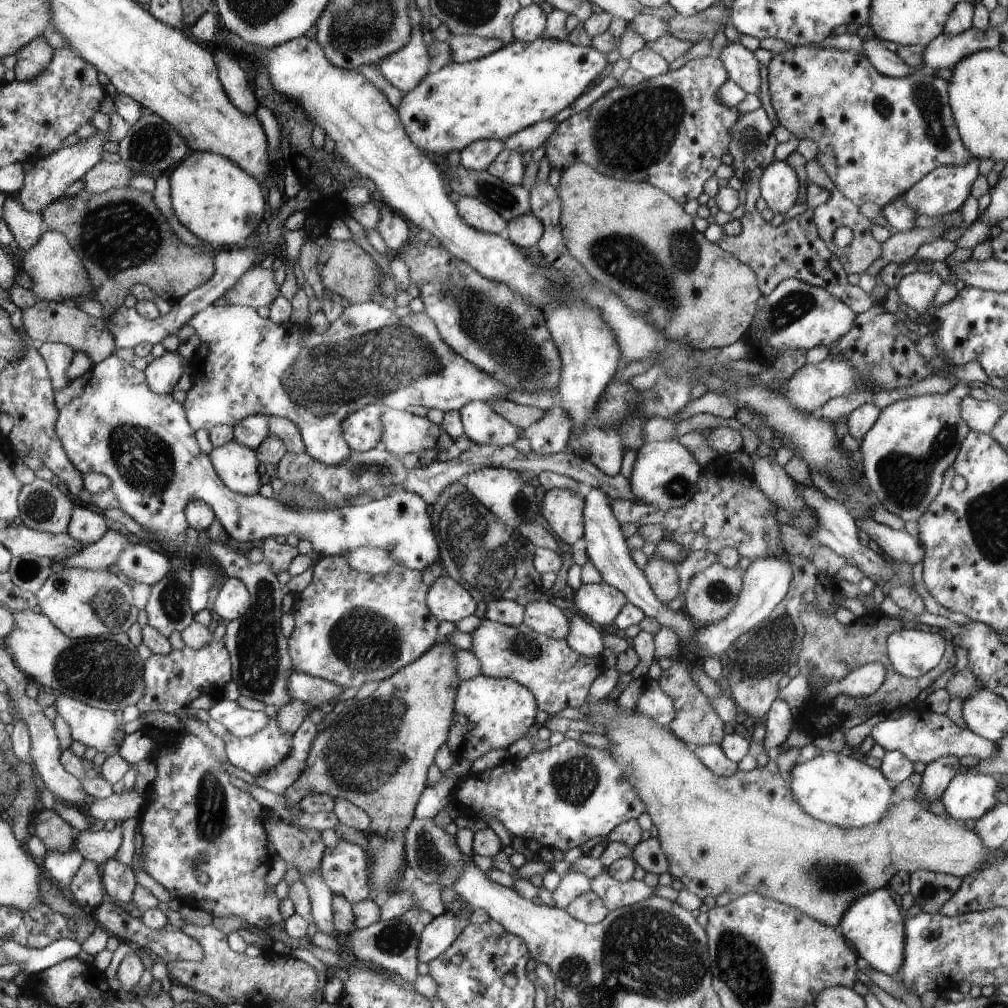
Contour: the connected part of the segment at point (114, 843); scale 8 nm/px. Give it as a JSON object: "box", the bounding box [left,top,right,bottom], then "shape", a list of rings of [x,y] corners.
{"box":[73,824,122,866],"shape":[[[120,824],[111,832],[104,829],[99,832],[75,830],[73,832],[75,848],[79,850],[83,860],[96,862],[103,866],[108,860],[116,857],[122,844]]]}

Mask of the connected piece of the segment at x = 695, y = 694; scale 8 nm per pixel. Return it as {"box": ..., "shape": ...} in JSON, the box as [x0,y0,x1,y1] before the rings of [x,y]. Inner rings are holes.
{"box":[657,661,727,745],"shape":[[[675,661],[673,665],[662,671],[660,679],[657,680],[658,686],[672,700],[675,708],[675,717],[670,724],[667,724],[668,730],[672,731],[681,741],[694,745],[718,745],[727,735],[724,732],[723,720],[714,710],[711,700],[706,697],[698,687],[690,667],[689,661]]]}

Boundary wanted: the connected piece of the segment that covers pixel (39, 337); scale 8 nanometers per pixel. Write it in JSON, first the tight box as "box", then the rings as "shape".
{"box":[22,300,116,364],"shape":[[[41,300],[24,310],[22,322],[24,322],[24,331],[34,340],[38,349],[46,342],[66,344],[75,353],[84,352],[94,364],[106,360],[116,349],[114,337],[106,328],[105,322],[81,312],[72,301],[62,303]]]}

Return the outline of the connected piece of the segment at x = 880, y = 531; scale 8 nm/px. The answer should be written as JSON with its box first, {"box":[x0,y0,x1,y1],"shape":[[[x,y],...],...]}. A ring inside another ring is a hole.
{"box":[854,517,925,565],"shape":[[[856,517],[854,520],[857,528],[864,530],[889,560],[906,561],[912,565],[922,562],[925,550],[919,539],[911,536],[906,530],[891,529],[868,517]]]}

